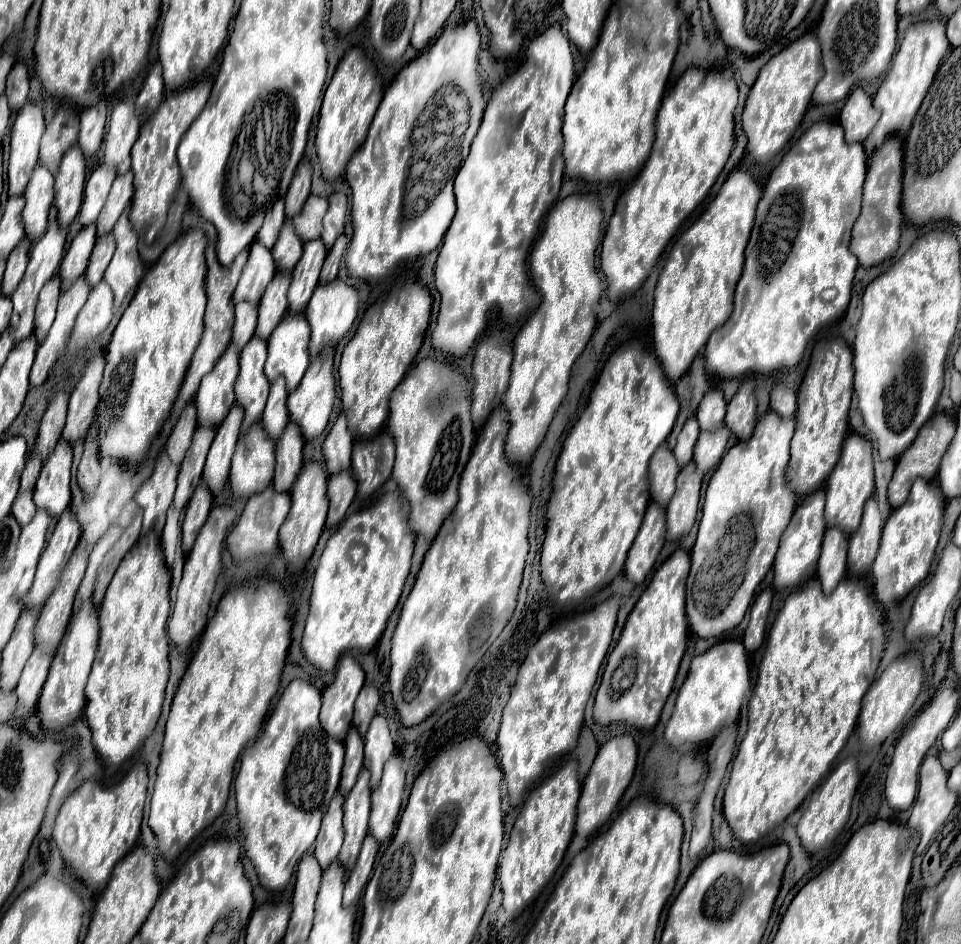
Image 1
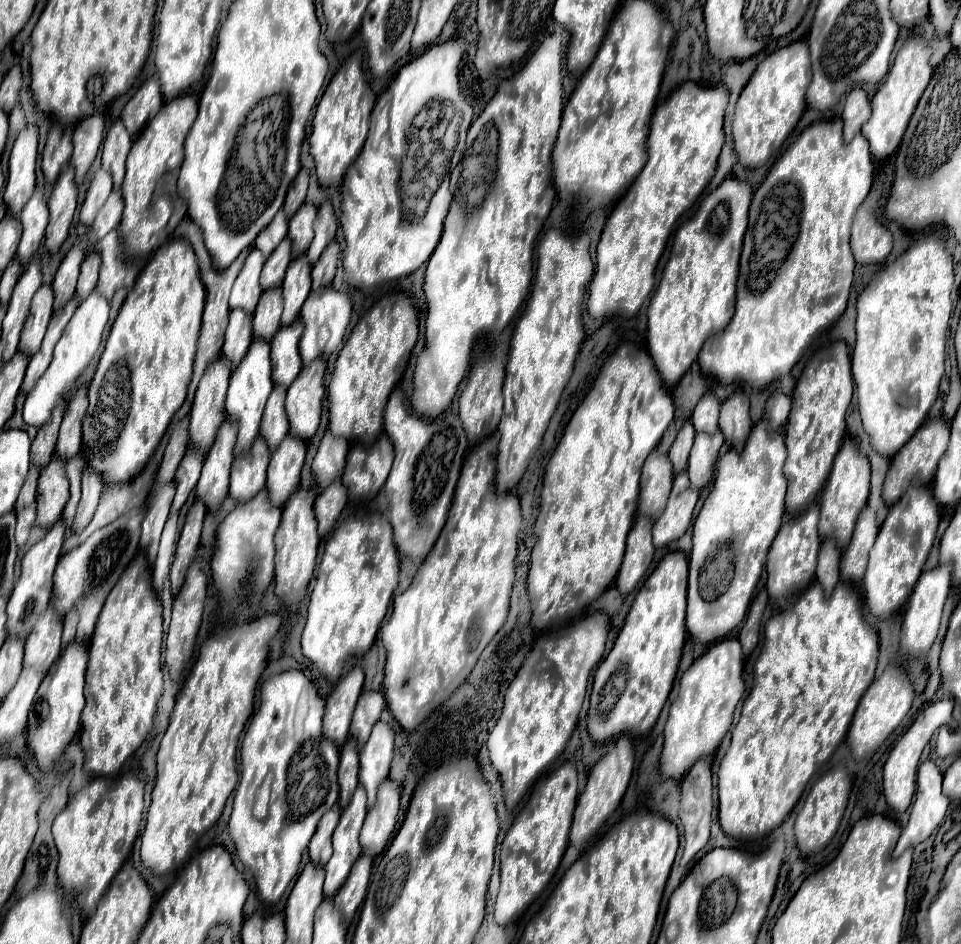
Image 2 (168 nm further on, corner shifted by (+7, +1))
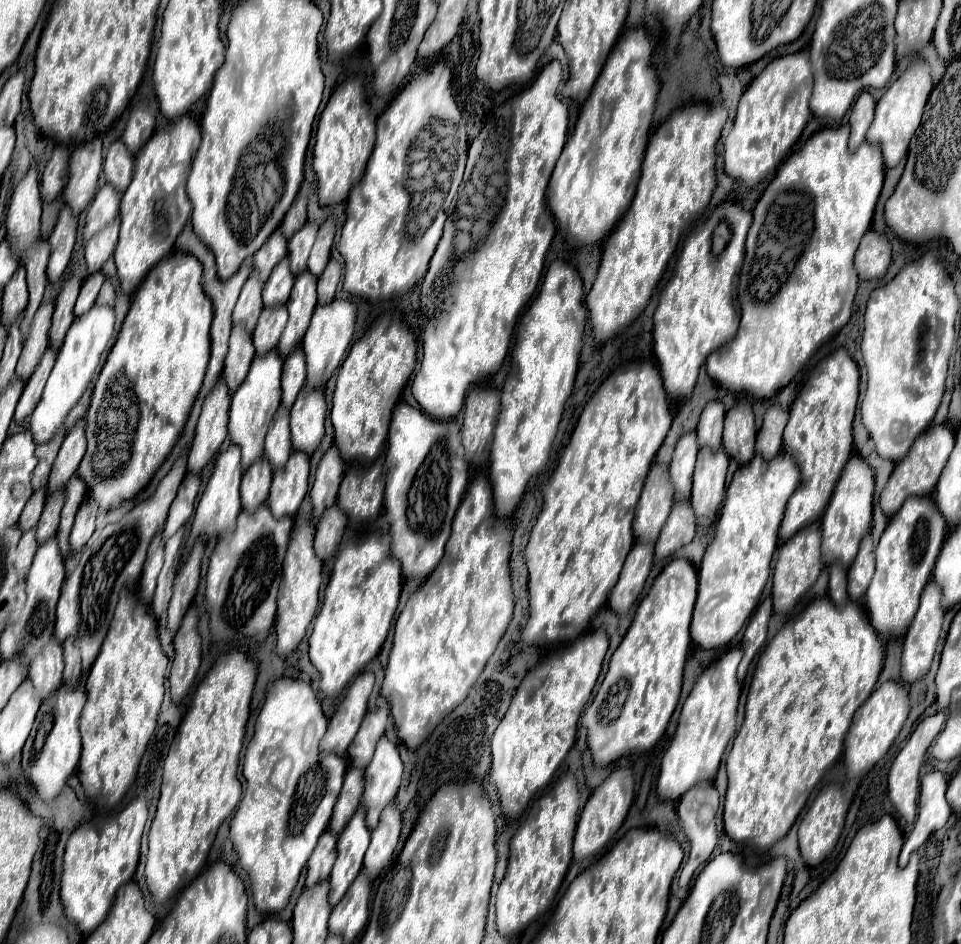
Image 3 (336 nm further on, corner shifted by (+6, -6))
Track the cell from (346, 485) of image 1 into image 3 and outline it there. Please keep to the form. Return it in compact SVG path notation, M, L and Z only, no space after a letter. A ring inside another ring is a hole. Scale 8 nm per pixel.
M332 505L330 509L326 509L326 513L320 517L320 521L316 525L316 541L314 541L316 555L320 559L328 559L334 555L334 551L342 539L342 533L346 529L346 523L348 523L348 519L338 505Z

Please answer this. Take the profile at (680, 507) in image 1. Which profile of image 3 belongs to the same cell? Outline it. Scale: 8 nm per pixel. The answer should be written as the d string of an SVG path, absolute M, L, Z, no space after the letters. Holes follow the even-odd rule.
M690 499L676 501L658 537L656 555L654 555L656 561L662 561L664 557L672 555L680 547L688 545L694 537L694 529L696 529L696 519L692 513Z

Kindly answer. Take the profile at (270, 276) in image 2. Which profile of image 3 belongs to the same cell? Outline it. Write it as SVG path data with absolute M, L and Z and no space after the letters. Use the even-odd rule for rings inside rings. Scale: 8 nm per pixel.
M284 257L274 271L270 273L264 291L262 291L262 299L264 305L278 305L278 303L286 303L290 297L290 289L294 283L294 275L290 273L290 265L288 265L288 257Z

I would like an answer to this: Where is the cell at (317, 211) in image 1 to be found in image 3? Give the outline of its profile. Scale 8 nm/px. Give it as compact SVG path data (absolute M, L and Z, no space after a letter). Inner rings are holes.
M306 223L294 237L288 241L288 259L290 259L290 269L294 275L306 271L306 261L310 255L310 249L316 241L318 225L316 223Z

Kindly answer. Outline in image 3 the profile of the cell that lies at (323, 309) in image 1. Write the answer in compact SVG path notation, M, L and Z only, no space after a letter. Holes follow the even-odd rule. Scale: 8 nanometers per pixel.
M334 299L330 305L316 305L308 331L302 339L302 349L306 355L306 367L308 367L306 385L310 389L324 385L328 381L328 377L332 375L332 371L340 365L340 361L344 361L344 355L346 355L352 335L354 335L354 323L356 323L356 307L350 301Z

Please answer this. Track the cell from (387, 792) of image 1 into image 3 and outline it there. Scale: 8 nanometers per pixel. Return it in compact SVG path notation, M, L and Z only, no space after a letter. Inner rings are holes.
M390 803L382 811L378 827L370 833L370 847L364 855L364 869L370 879L376 879L378 873L392 859L400 839L400 827L402 827L402 815L398 811L398 805Z

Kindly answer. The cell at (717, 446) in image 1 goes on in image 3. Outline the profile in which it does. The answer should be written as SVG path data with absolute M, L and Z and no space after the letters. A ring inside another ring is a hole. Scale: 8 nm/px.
M700 449L694 485L692 485L692 509L700 523L710 527L716 519L716 513L722 505L726 493L726 469L728 455L720 449Z

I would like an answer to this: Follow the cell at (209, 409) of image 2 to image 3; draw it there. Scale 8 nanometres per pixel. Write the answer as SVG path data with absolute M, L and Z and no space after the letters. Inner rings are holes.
M220 381L214 385L214 389L210 391L210 395L206 397L204 405L202 405L202 413L196 425L196 435L188 453L188 473L200 473L208 461L218 453L222 441L226 439L226 427L228 427L228 409L230 409L230 391L226 387L226 381Z

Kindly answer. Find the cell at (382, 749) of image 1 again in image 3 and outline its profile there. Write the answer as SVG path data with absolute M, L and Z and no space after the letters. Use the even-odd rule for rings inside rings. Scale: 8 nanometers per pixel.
M382 737L376 745L370 765L366 767L366 789L364 789L362 805L368 809L368 817L366 817L368 829L374 829L374 825L378 825L378 817L382 809L390 801L394 801L396 791L400 787L402 769L404 767L396 745L390 743L386 737Z

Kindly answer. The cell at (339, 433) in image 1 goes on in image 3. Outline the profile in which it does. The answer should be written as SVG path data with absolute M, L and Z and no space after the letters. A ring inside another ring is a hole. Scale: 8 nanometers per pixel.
M332 445L322 457L322 461L316 469L316 475L314 475L314 485L310 489L310 501L312 501L316 519L330 505L334 505L336 495L338 495L338 487L340 487L340 481L342 481L342 475L344 475L344 467L346 465L340 457L338 447Z

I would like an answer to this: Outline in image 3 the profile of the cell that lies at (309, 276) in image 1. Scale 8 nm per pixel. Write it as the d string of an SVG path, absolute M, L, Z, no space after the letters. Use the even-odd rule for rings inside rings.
M308 271L296 275L292 295L290 295L286 307L288 307L290 319L288 319L288 325L278 343L278 351L282 355L290 353L290 349L294 349L294 345L300 345L300 341L308 329L312 311L316 307L316 277L314 275L310 275Z

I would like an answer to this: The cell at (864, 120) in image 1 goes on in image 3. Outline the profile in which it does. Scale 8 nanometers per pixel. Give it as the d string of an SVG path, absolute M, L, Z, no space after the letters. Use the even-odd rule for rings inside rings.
M862 91L850 113L850 143L848 143L850 151L856 151L858 145L864 141L864 135L874 119L874 107L876 107L876 103L874 103L872 95Z

